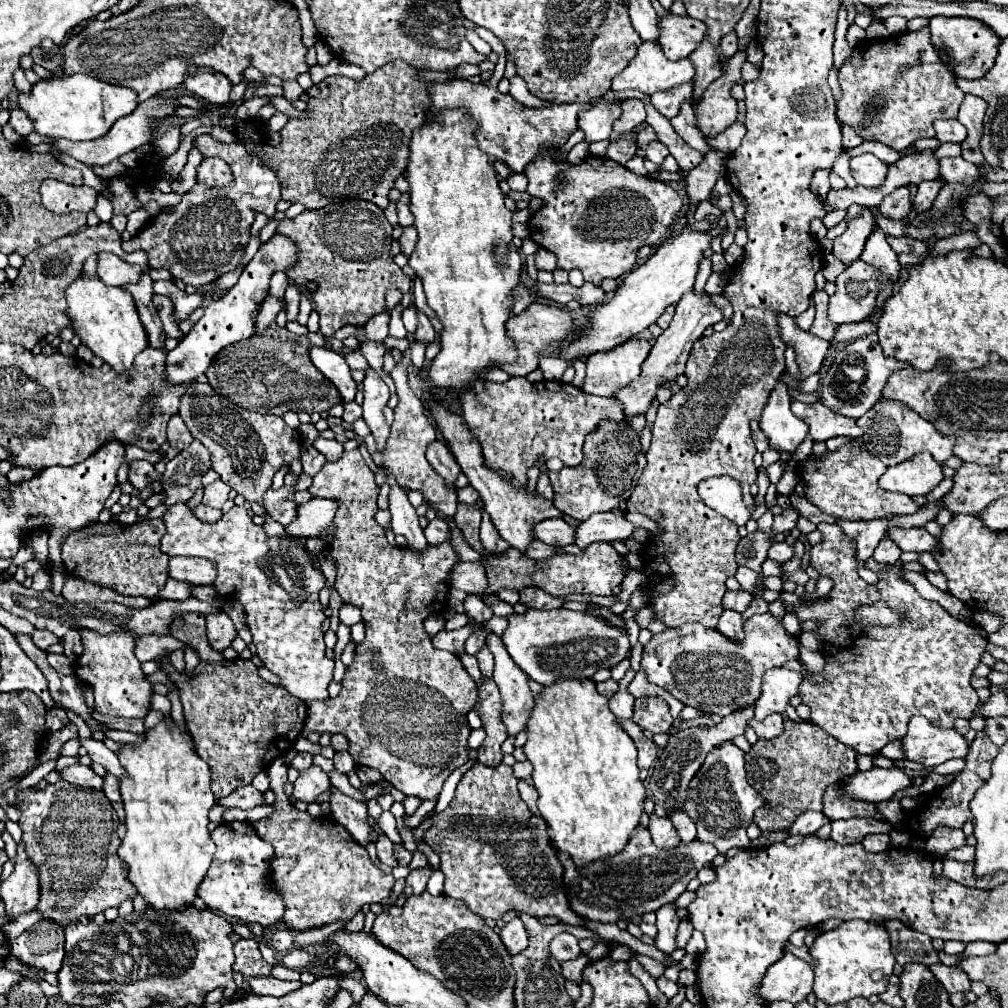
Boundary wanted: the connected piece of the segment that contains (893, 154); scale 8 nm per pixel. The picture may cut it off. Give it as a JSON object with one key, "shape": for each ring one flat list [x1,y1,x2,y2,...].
{"shape":[[864,141,861,145,851,149,846,149,846,151,850,153,851,158,855,157,856,155,869,152,876,155,876,157,878,157,888,165,896,162,901,158,901,154,897,151,890,149,884,144,874,141]]}

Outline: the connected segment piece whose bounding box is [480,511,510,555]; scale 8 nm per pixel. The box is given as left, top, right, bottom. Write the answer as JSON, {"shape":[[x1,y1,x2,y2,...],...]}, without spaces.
{"shape":[[484,511,484,517,482,517,482,525,480,525,480,541,482,541,482,547,486,549,486,553,490,555,502,555,506,553,506,541,502,541,502,537,498,537,498,531,494,529,488,513]]}

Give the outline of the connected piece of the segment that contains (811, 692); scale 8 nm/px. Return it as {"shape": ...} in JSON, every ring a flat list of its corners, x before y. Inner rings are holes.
{"shape":[[818,523,818,531,822,533,823,541,812,547,810,561,820,575,828,575,834,579,834,589,830,591,828,601,820,599,812,607,804,607,794,593,782,593,786,607,794,607,800,621,824,619,824,625,818,629,816,635,822,641,820,653,826,657,828,665,822,673,808,675,800,687,802,701,812,709,810,721,844,745,850,745,856,753,876,755,886,743,902,739,906,735,908,721,914,715,924,715,926,719,942,727,954,727,954,721,960,717,970,719,978,705,978,695,970,685,970,677,982,655,986,653,988,641,980,637,974,627,968,627,966,623,948,615,936,601,922,599,918,591,902,579,900,563,888,565,886,571,878,573,880,581,876,585,868,585,860,579,856,569,856,545,844,536,842,529,836,523],[880,599,890,603,894,609,908,611,906,621,902,621,900,627,856,625,856,621,852,619,852,609,856,605]]}

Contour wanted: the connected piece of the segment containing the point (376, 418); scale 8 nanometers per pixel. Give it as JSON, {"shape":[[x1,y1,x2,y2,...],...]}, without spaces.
{"shape":[[372,369,366,371,362,389,364,389,364,403,362,403,364,419,366,419,372,435,376,437,378,451,382,451,386,445,386,439,390,435,390,427,386,425,384,415,382,415,382,409,390,399,390,391,388,391,386,383]]}

